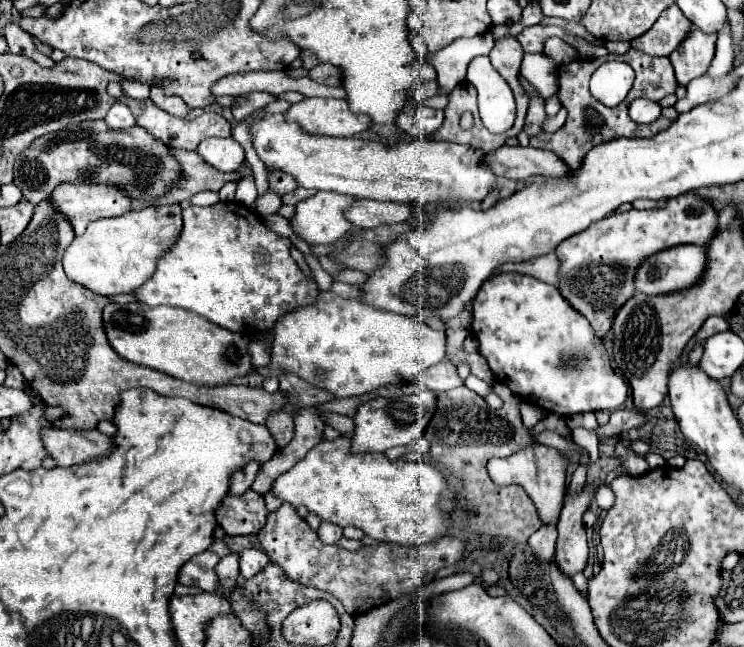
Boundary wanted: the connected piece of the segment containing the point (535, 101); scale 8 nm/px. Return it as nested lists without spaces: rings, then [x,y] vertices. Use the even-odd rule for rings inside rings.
[[[520,78],[520,82],[522,82],[524,90],[526,90],[528,96],[530,96],[530,108],[528,108],[528,116],[526,116],[524,132],[530,134],[530,138],[532,138],[532,136],[544,132],[542,126],[544,126],[544,122],[546,122],[548,116],[546,116],[546,110],[544,110],[544,100],[536,94],[536,90],[534,90],[524,78]]]

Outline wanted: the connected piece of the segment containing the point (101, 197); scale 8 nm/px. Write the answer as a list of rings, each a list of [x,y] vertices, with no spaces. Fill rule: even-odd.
[[[58,184],[52,196],[48,196],[48,202],[52,204],[52,208],[56,208],[56,212],[60,212],[72,224],[76,236],[84,234],[88,222],[110,216],[122,216],[124,212],[130,210],[128,196],[122,190],[106,184]]]

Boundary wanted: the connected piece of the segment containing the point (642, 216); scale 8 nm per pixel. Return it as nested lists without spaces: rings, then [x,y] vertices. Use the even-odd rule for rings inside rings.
[[[692,192],[678,196],[676,200],[668,200],[664,208],[630,210],[622,214],[612,214],[592,224],[584,232],[570,236],[556,248],[556,254],[560,256],[562,262],[558,288],[562,296],[590,320],[592,328],[602,338],[610,330],[612,318],[602,318],[598,314],[610,312],[610,316],[614,316],[618,308],[628,298],[634,296],[634,284],[632,284],[634,270],[646,256],[676,244],[706,246],[716,236],[716,232],[718,232],[718,212],[712,212],[712,204],[708,204],[708,200]],[[582,296],[594,308],[598,306],[606,310],[582,308]],[[592,314],[596,314],[596,318]]]

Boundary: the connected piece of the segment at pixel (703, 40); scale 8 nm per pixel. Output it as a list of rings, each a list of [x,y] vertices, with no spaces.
[[[690,28],[686,40],[670,54],[670,62],[676,72],[678,84],[686,86],[692,78],[706,74],[714,58],[716,34],[700,32],[700,28]]]

